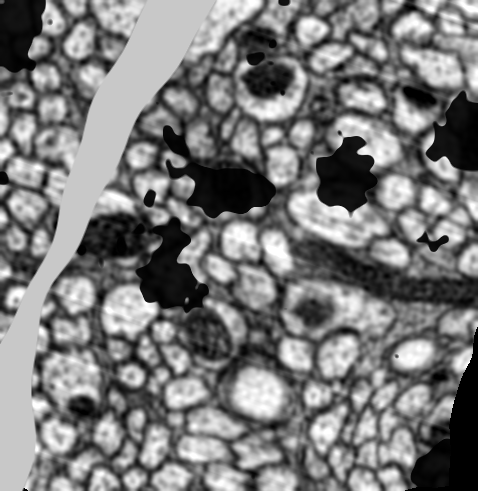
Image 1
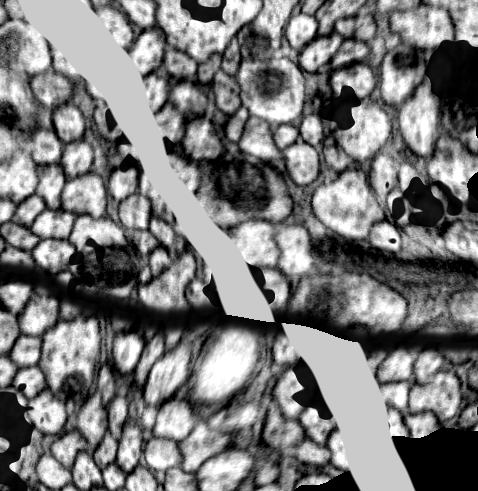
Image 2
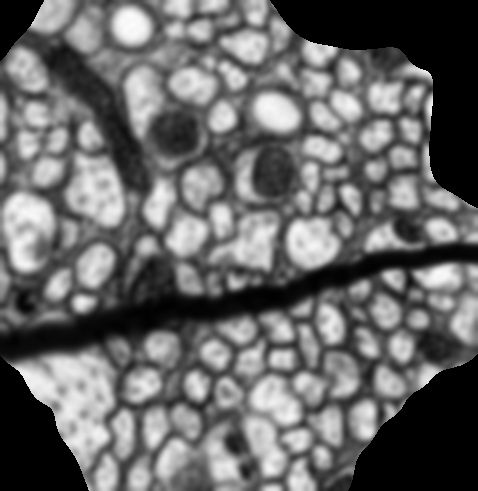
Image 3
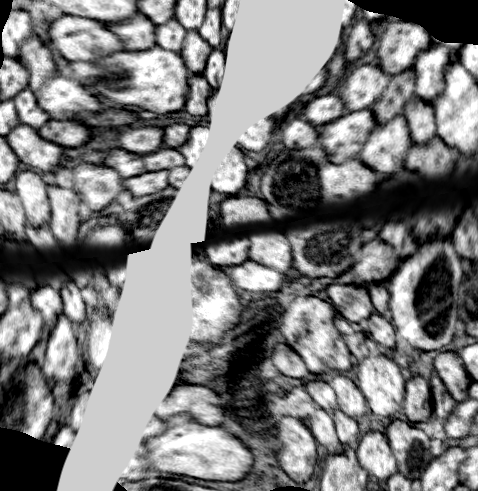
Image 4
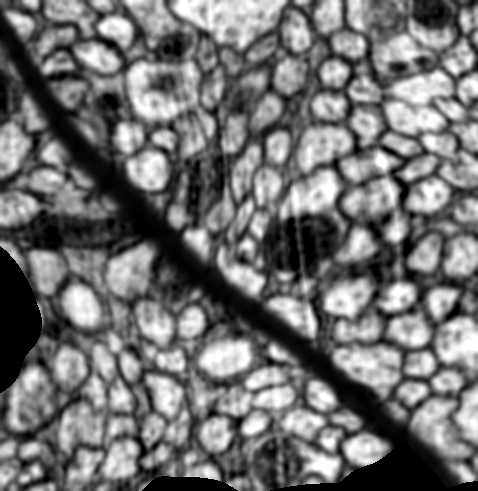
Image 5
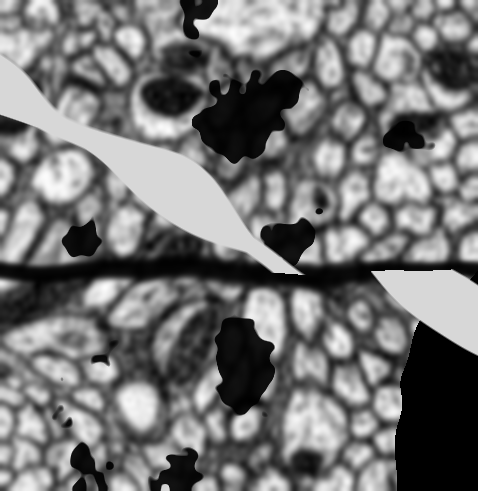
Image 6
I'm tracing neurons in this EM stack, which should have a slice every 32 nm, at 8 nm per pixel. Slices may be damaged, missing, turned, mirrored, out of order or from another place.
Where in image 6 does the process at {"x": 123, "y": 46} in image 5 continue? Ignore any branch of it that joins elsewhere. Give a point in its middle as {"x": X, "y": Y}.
{"x": 132, "y": 40}

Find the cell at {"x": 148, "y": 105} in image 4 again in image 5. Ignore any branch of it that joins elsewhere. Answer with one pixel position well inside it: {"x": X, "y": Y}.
{"x": 365, "y": 372}

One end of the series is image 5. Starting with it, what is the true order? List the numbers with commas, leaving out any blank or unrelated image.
5, 3, 2, 1, 6, 4

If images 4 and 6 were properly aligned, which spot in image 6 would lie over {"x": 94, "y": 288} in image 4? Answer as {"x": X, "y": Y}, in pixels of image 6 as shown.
{"x": 22, "y": 379}

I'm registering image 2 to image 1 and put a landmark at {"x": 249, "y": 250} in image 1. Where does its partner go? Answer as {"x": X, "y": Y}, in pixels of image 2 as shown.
{"x": 264, "y": 255}

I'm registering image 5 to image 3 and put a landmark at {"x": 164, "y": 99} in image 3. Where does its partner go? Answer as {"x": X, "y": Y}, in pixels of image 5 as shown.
{"x": 146, "y": 287}

